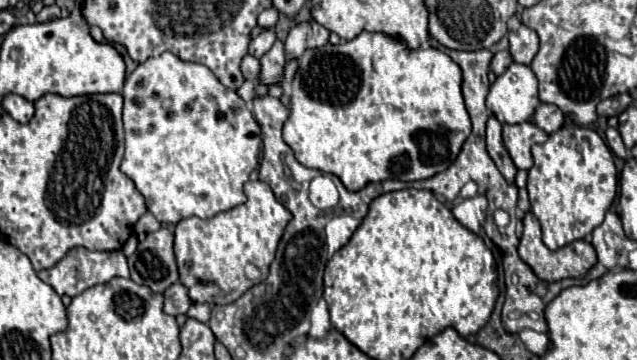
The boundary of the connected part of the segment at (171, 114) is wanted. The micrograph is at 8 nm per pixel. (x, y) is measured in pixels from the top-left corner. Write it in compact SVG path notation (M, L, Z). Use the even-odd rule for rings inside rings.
M173 53L139 63L123 87L123 123L125 123L125 157L121 171L135 183L145 197L147 211L165 225L177 225L185 217L213 217L241 205L247 197L243 185L259 163L261 129L245 101L199 63L187 63Z

